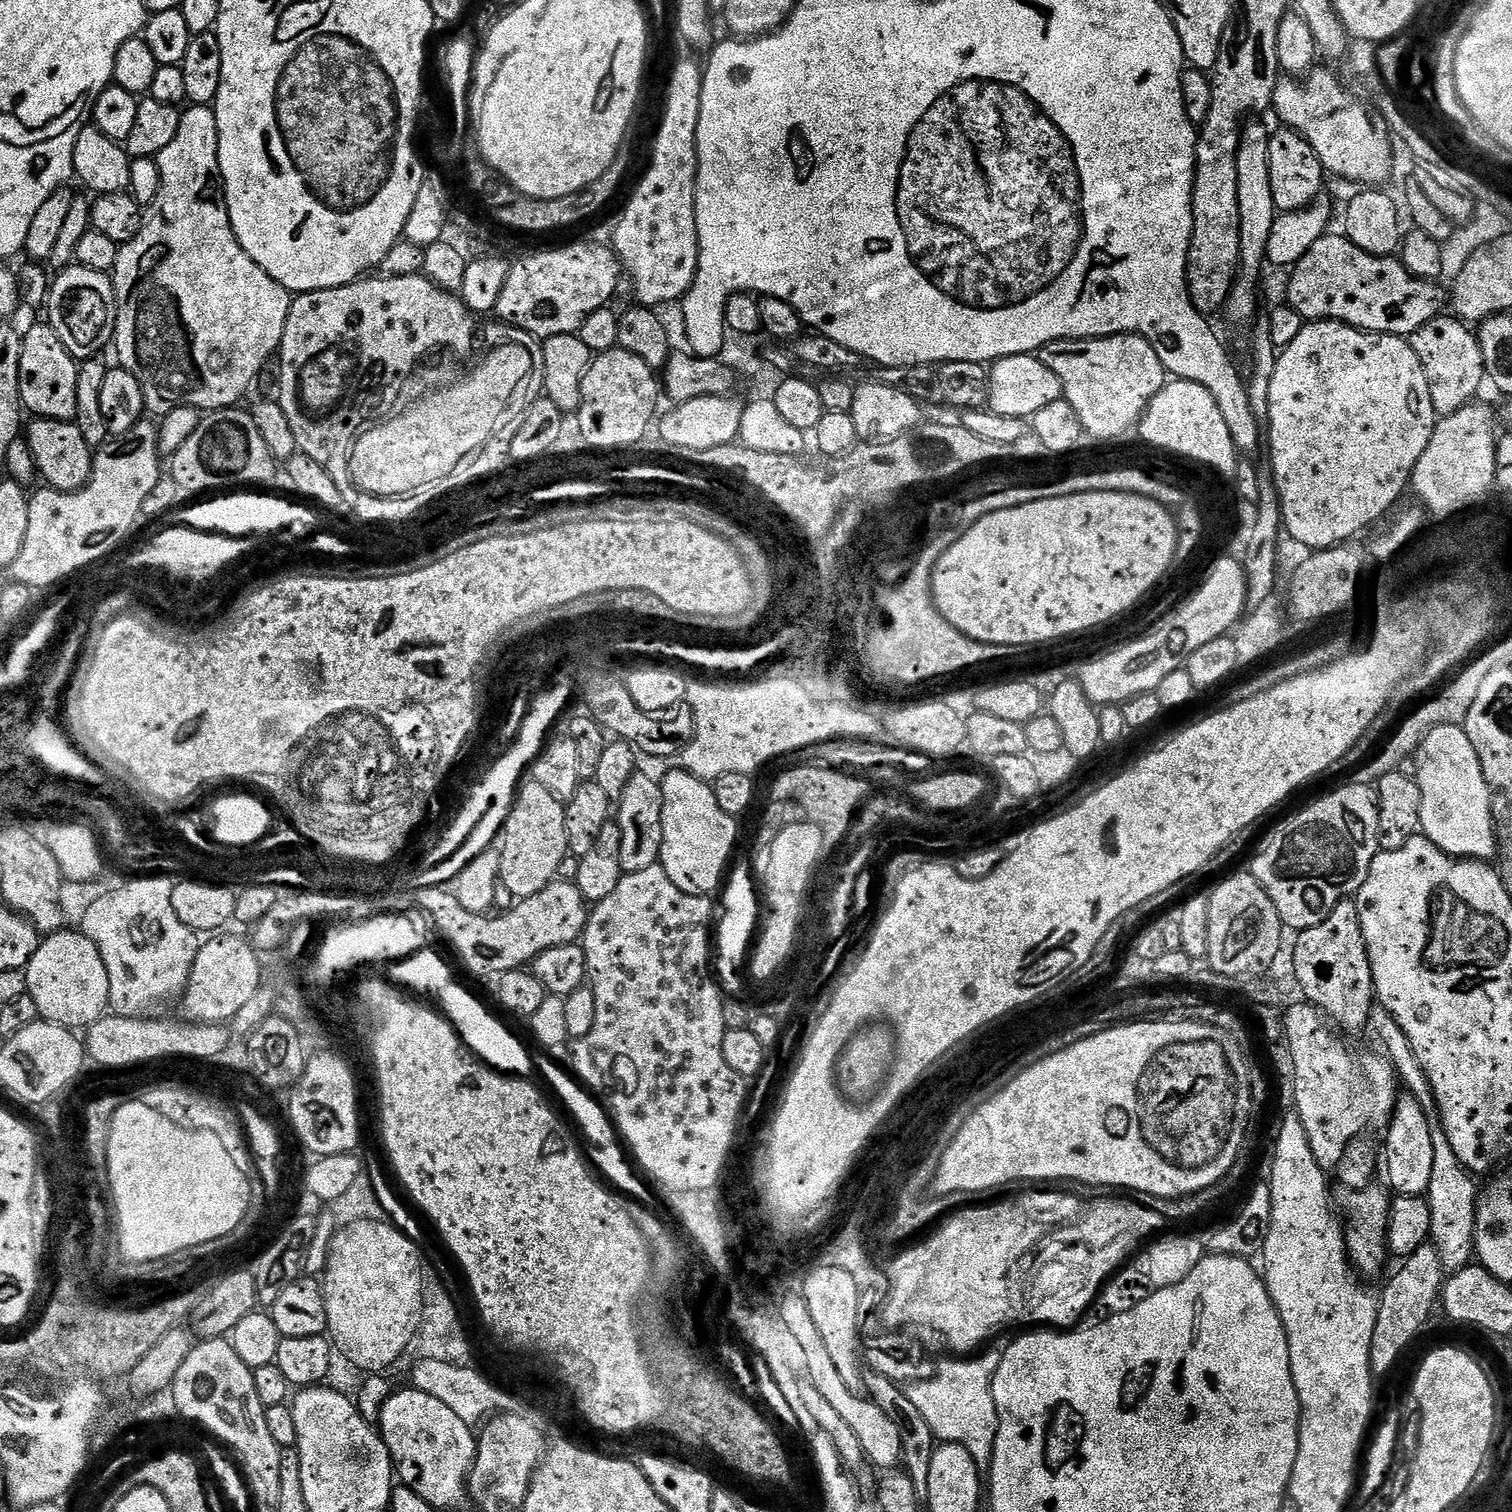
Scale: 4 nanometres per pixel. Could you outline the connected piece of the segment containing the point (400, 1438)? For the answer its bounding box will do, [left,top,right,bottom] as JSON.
[378,1386,478,1510]

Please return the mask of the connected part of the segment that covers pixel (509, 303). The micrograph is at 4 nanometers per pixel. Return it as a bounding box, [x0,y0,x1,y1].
[495,244,622,338]

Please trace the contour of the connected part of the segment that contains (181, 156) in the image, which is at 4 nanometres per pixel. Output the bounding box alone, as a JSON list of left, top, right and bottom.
[110,104,294,413]

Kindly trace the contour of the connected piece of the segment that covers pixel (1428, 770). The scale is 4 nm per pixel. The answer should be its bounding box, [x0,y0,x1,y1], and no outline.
[1414,724,1497,861]

